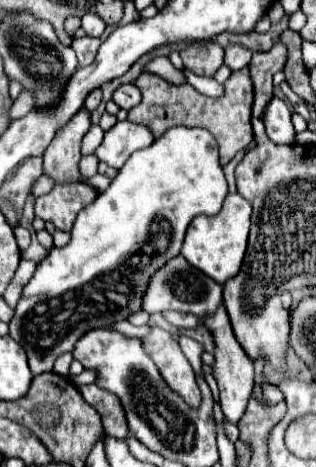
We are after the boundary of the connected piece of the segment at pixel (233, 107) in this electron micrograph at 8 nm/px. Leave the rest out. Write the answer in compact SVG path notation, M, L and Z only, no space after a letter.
M248 67L234 71L226 81L226 95L222 99L210 99L200 95L192 85L172 85L160 75L144 71L136 81L136 87L142 91L140 105L128 111L128 121L144 125L152 131L154 139L162 137L170 127L202 127L208 129L220 147L220 163L226 165L236 151L246 149L252 141L252 125L250 125L250 107L252 107L252 81L248 75Z

